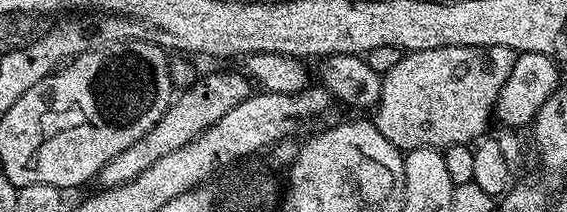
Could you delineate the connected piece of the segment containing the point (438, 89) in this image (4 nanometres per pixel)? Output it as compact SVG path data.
M439 47L438 49L424 49L423 51L406 52L400 59L399 63L395 63L395 67L391 67L391 71L387 71L381 78L381 94L377 100L375 108L371 113L371 120L377 129L383 135L383 139L387 139L396 149L408 151L411 149L439 149L446 150L449 145L463 144L469 145L478 139L486 136L485 128L492 122L495 117L497 108L497 97L501 94L503 83L507 83L507 79L511 75L511 67L515 67L517 62L517 50L508 49L507 47Z

